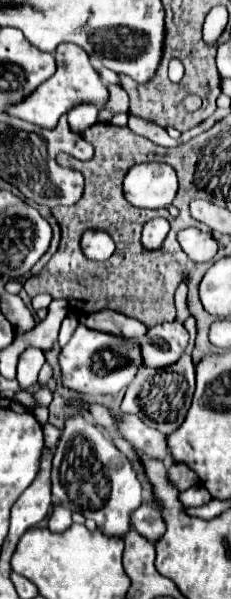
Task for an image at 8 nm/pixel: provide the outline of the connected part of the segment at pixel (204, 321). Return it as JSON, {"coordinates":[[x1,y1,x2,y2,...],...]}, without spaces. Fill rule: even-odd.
{"coordinates":[[93,124,91,128,87,128,83,132,83,138,93,144,95,156,87,162,81,162,69,154,59,154,57,164,79,170,85,178,85,192,77,204,57,206,51,210,55,220,61,226,61,242,59,242,57,252,43,266,43,270,27,278,27,282,25,282,27,294,31,298,35,294,51,294,55,300,67,298,69,304,73,306,73,312,81,310,77,314,83,314,83,312,89,314,89,312,97,312,103,308,111,308,111,310,123,312,125,316,137,318,145,326,151,326,151,324,155,324,155,312,161,312,161,308,163,308,163,300,155,300,155,298,163,298,161,294,165,294,165,292,157,290,157,294,153,296,151,284,167,284,167,280,181,280,181,276,185,272,189,272,189,310,195,314,195,308,197,308,197,348,205,348,205,350,197,350,197,358,193,358,193,362,197,364,197,360,201,360,203,354,215,352,215,346,207,338,209,326,215,318,203,310,203,306,199,304,199,294,197,294,197,286,211,264,191,262,185,256,185,252,179,248,179,242,177,242,179,230,183,230,187,226,197,226,197,222,189,216,189,208,187,208,189,202,193,198,197,198,197,184,193,184,193,178,179,178,179,196,175,200,175,208,179,208,179,216,169,218,169,222,171,222,169,242,165,242,163,248,157,252,143,250,139,244,141,228,149,218,155,218,157,212,137,210,137,208,129,206,123,196,121,182,123,182,125,170,137,162,147,162,147,160,167,162,167,156,171,156,171,148,161,148,153,142,147,142,143,136,137,136,131,130,119,128,113,124],[85,230,111,232,111,238,115,240,117,248,109,260,91,262,89,258,83,256,81,236]]}

